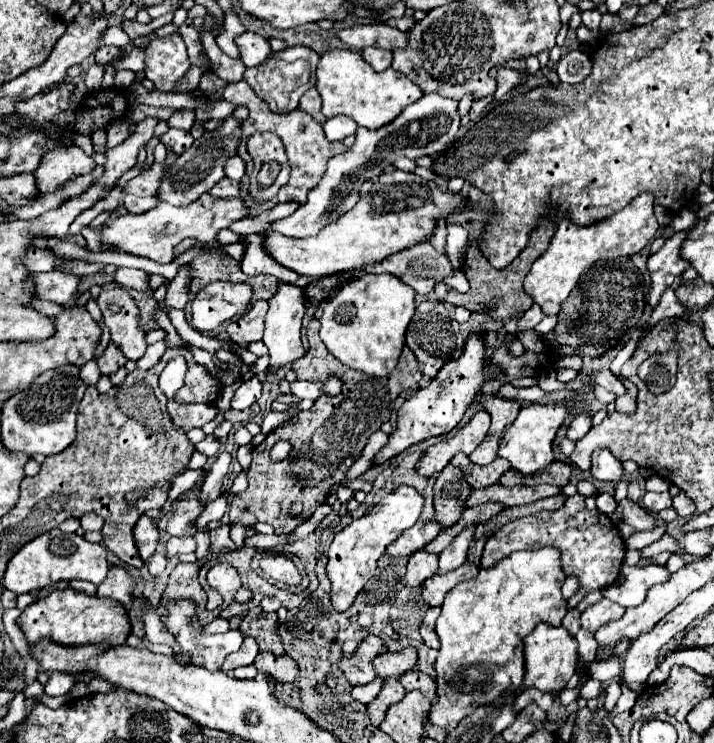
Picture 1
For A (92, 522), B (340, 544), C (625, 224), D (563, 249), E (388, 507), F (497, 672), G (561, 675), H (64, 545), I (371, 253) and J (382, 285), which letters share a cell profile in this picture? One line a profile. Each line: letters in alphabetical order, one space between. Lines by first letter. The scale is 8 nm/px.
A
B E
C D
F
G
H
I
J

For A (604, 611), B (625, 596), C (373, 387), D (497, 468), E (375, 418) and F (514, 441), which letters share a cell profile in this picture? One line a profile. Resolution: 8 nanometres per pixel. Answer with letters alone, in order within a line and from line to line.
A
B
C E
D
F

